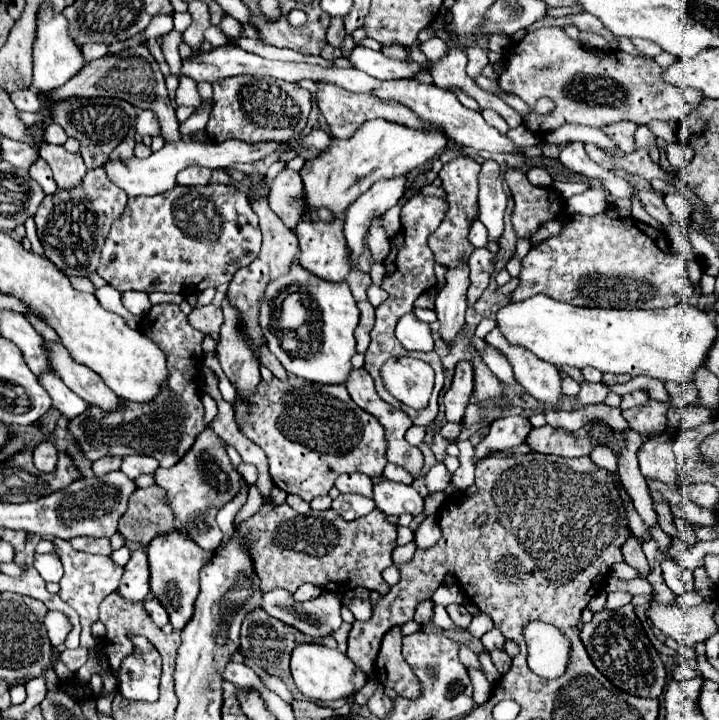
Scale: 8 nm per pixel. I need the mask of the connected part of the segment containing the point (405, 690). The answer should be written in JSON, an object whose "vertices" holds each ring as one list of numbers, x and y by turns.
{"vertices":[[391,628,383,640,379,656,375,662,375,674,379,682,387,682,393,686,397,694,421,694,421,682,413,674,411,666,401,656,401,628]]}

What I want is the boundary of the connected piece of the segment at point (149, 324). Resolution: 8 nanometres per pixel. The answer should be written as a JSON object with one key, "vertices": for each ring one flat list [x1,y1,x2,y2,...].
{"vertices":[[157,304,153,306,141,320,139,330,149,336,165,354,167,358,167,368,169,368,169,376,165,380,165,384,159,386,159,394,151,400,151,402,129,402,129,400,121,400,121,408,113,410,113,412,105,412,99,406,89,406,87,412,83,412,81,416,75,416,73,420,69,420,69,436,77,442,79,450,91,460,95,462,97,458,103,456,131,456,131,454,141,454,141,456,151,456,159,462,159,466,169,468,173,466,195,442,197,434,205,430,205,416,203,416,203,404,201,404,201,380,203,380,203,358,205,352,201,348,205,334,195,330,189,324,189,318,181,312,181,308,177,304]]}

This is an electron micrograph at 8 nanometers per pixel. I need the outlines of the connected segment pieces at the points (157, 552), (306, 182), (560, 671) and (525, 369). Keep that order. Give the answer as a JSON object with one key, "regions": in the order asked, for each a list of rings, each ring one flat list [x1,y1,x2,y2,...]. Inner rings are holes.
{"regions":[[[161,532,155,536,147,546,147,560,149,560,149,572,151,572,151,594,161,602,161,606,169,614,169,622,175,630,181,630,185,622,193,616,193,604,199,592,199,570,201,564,205,564,205,556,209,556,207,550,199,548,181,532]],[[369,120,349,140,331,140,329,152,317,160,305,162,299,172,305,192,305,220,311,220,319,208,327,208,335,216,341,216,345,208,353,204,353,200,357,200,363,192,367,192,375,182,405,176,407,172,437,156,445,144,447,138,437,128,421,132,387,120]],[[531,622,525,626,529,666,537,676,559,678,565,674,571,656,571,640,551,624]],[[493,328,485,336,485,342,499,348,507,356,519,384,525,388,527,394,531,394,537,402,547,404,549,408,561,406,563,378,561,378,561,372,557,370,557,366,533,356,525,348,509,348,509,344,505,344,505,338,501,336,499,328]]]}

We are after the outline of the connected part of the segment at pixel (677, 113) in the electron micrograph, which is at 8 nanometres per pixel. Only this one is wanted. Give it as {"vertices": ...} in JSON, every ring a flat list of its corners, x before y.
{"vertices":[[541,28,527,32,521,42,507,48,499,86,505,92,517,94,531,108,541,98,551,98,555,102,555,110,545,116,535,112,523,116,523,124,537,134,553,132,563,124,601,128,621,120,637,124,651,122,655,118,681,122,693,112,695,104,685,100,681,88,665,84,661,72,663,68,659,68,653,60,643,60,621,50,595,54,569,38,563,28]]}

